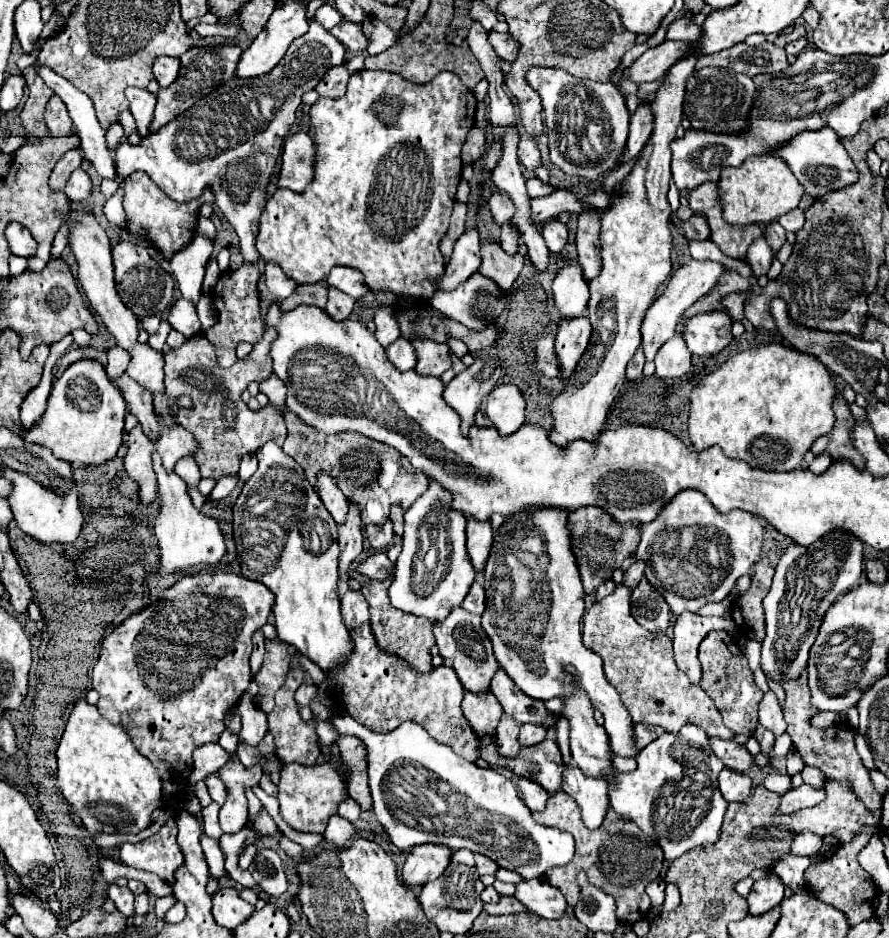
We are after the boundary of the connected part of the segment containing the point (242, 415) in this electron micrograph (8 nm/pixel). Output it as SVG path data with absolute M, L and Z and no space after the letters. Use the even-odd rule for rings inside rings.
M267 327L261 341L253 345L253 351L247 359L237 361L231 369L221 369L213 359L203 363L203 337L195 335L185 341L183 347L165 353L165 391L169 403L179 395L189 395L193 399L191 409L181 409L177 421L197 437L199 449L195 461L203 477L221 479L225 475L235 475L239 471L239 461L243 455L253 455L261 445L275 439L277 445L283 445L287 437L287 427L279 411L270 403L259 411L252 411L241 401L241 393L251 381L263 381L273 373L269 347L277 339L277 331Z

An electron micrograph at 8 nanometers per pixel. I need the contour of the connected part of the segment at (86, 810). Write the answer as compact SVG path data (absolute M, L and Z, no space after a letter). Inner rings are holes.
M77 701L65 733L57 749L57 781L61 793L79 813L83 827L91 837L99 833L133 833L147 829L151 825L153 809L163 807L163 783L157 769L145 759L121 725L109 723L97 707L87 701ZM99 811L113 811L113 815L97 815Z

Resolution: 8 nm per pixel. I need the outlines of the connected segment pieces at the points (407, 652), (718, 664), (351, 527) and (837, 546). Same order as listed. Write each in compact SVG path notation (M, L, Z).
M395 567L389 571L389 577L383 579L383 581L369 581L369 583L361 583L361 591L365 595L365 599L369 601L371 605L371 629L373 629L373 635L377 639L377 645L391 653L391 655L397 655L401 659L405 659L409 665L413 665L417 671L421 673L429 673L433 667L431 667L431 655L429 655L429 649L435 645L435 637L433 637L433 625L429 623L429 619L421 619L417 615L411 615L411 613L405 613L405 611L399 611L395 609L391 603L389 603L389 597L387 597L387 589L393 581L393 575L395 575Z
M711 631L699 645L699 661L703 669L699 685L713 699L715 707L723 715L723 723L735 733L751 735L757 725L757 707L763 699L763 691L755 685L753 671L749 669L745 655L739 651L739 647L725 631Z
M349 501L349 511L347 511L347 519L345 523L341 523L337 527L339 533L339 547L341 547L341 555L339 555L339 577L341 581L347 581L347 569L351 565L351 561L361 553L361 543L363 543L363 535L361 535L361 509L357 509L357 503Z
M829 533L809 547L791 543L783 553L775 569L773 585L763 599L767 637L761 649L761 669L777 683L799 677L807 665L807 655L825 611L835 603L835 599L859 585L863 573L861 551L863 545L855 537L847 533Z

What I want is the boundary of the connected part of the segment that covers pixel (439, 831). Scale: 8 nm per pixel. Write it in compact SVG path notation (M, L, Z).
M335 711L331 721L341 735L355 735L365 743L373 811L397 849L409 851L411 847L425 843L439 843L451 849L469 849L493 859L503 869L519 873L523 879L543 877L549 867L561 867L573 859L573 837L561 829L535 823L531 811L525 807L525 803L521 803L519 791L509 777L491 767L481 769L459 757L451 747L433 741L433 737L427 735L427 731L417 723L407 721L395 731L375 733L353 721L345 711Z

